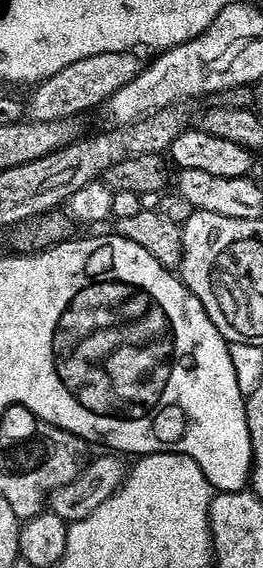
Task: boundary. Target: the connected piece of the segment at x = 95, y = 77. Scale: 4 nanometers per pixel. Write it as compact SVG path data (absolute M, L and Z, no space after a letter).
M135 51L102 53L77 59L77 63L69 63L69 67L61 67L61 71L49 75L30 90L32 93L31 99L26 102L26 116L32 121L56 121L79 117L90 109L98 110L103 102L121 91L125 83L137 79L144 67L144 62L139 61L138 56L140 54Z

